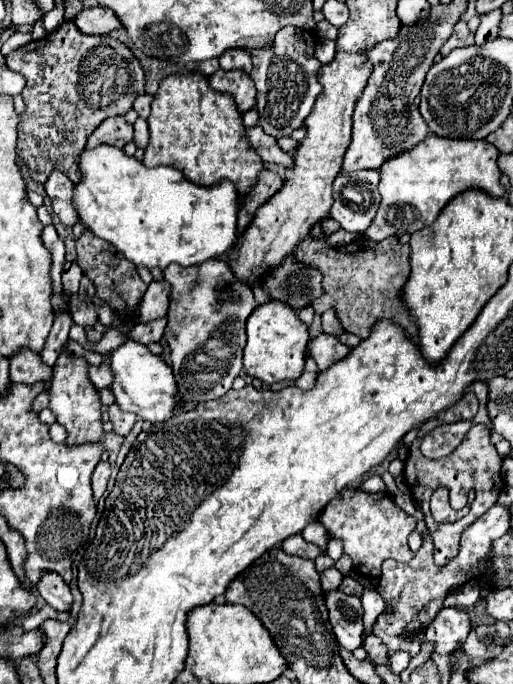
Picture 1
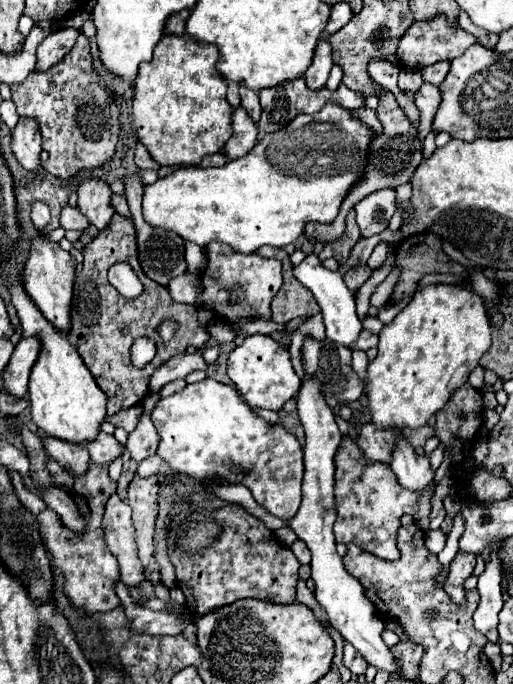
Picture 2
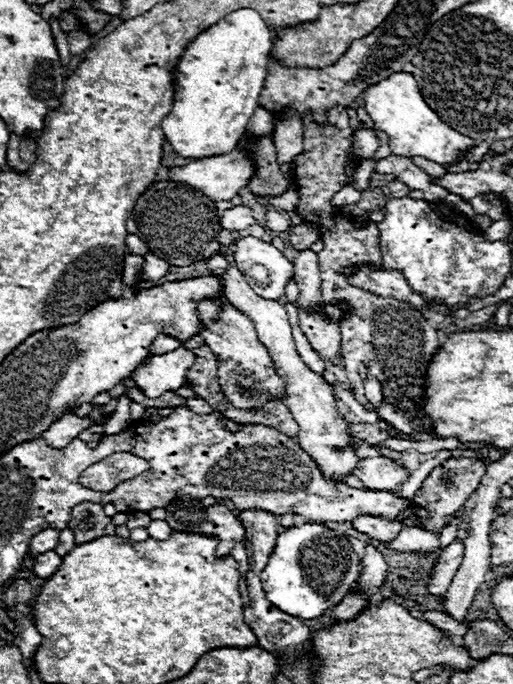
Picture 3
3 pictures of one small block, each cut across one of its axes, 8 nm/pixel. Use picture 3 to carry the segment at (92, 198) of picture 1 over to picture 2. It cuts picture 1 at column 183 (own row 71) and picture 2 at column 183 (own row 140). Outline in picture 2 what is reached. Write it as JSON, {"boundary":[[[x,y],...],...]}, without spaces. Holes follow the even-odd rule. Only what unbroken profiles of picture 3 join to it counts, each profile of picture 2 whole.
{"boundary":[[[326,102],[320,112],[296,116],[288,124],[288,130],[282,128],[280,132],[264,136],[264,140],[260,140],[246,156],[226,162],[222,168],[188,166],[146,186],[142,202],[144,218],[148,224],[174,230],[184,240],[196,242],[202,248],[212,240],[224,242],[236,252],[244,254],[256,252],[264,244],[284,248],[304,232],[304,224],[334,222],[346,194],[364,176],[364,168],[368,164],[366,154],[370,150],[372,136],[374,132],[350,110]]]}

